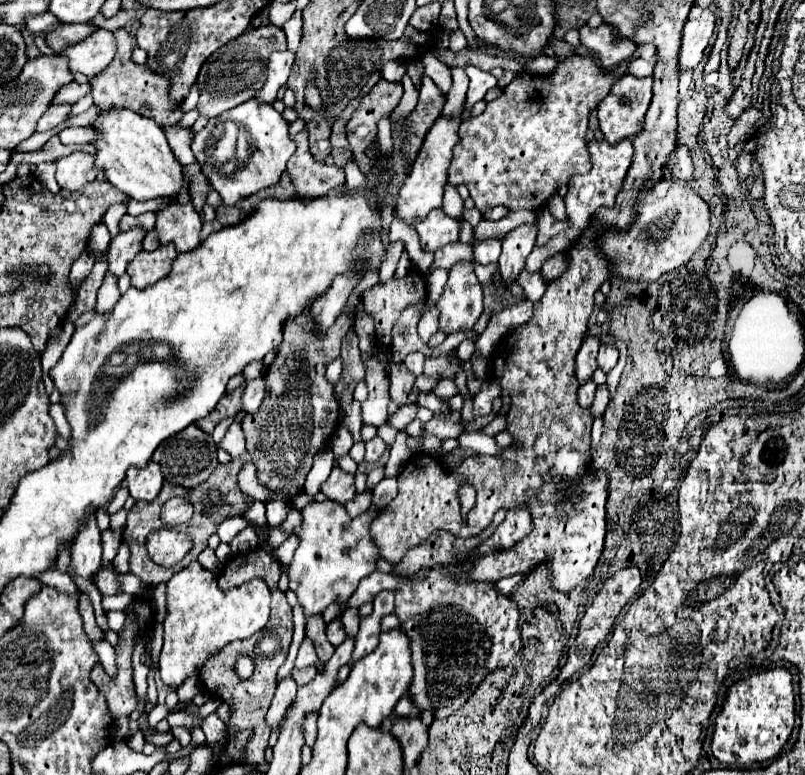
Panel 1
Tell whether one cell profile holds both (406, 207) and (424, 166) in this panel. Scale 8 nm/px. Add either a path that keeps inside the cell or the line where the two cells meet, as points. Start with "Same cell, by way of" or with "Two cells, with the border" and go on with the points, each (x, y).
Same cell, by way of (421, 189)

